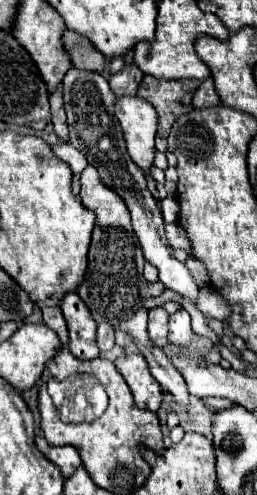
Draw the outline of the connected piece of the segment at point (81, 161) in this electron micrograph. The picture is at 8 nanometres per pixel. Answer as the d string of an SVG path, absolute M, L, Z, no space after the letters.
M69 142L53 145L52 150L59 159L62 159L62 161L70 166L74 174L81 173L89 164L86 157Z

